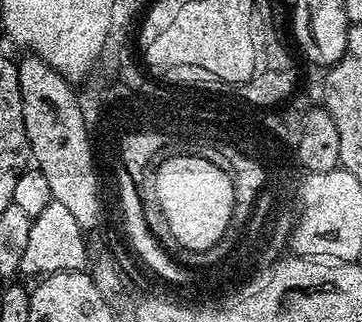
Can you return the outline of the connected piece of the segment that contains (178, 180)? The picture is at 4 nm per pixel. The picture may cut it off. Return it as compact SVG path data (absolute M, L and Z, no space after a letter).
M183 152L165 156L155 166L155 171L156 201L160 204L160 213L164 216L165 223L168 224L167 232L170 236L179 243L181 249L189 249L195 253L214 247L214 243L218 243L218 239L226 235L226 227L230 227L230 215L234 211L234 183L231 173L216 167L208 158Z

